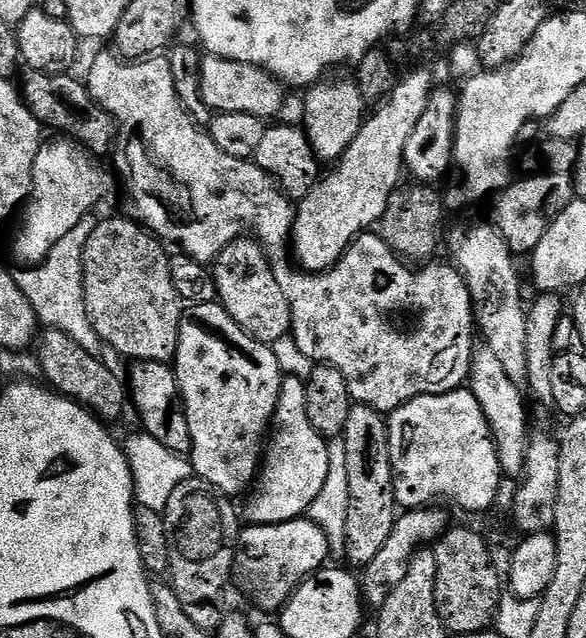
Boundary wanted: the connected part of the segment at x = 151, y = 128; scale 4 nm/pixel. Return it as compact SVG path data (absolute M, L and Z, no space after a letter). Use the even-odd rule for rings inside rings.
M115 52L100 53L92 61L92 66L88 69L86 84L90 95L97 101L112 118L115 119L119 132L136 133L124 146L121 144L115 150L116 169L120 172L120 181L124 184L124 193L128 196L128 209L132 220L147 227L152 233L167 243L169 246L177 245L177 250L183 251L188 256L193 257L198 263L208 267L215 262L219 253L230 243L241 240L245 236L247 229L252 229L251 236L260 242L264 249L264 254L268 256L268 262L272 264L274 279L278 279L278 287L282 287L282 295L286 295L286 303L290 303L292 312L292 331L290 336L298 343L298 348L305 355L310 355L314 363L321 365L332 365L340 369L342 375L348 381L349 395L353 402L361 405L369 405L385 415L393 413L398 406L406 404L410 399L421 397L422 395L442 395L455 389L461 388L472 376L472 358L477 352L476 337L478 341L478 322L473 308L472 295L468 290L468 285L464 281L464 276L460 270L448 265L436 265L437 263L428 263L423 267L413 267L397 257L391 247L375 232L369 231L360 234L353 240L345 251L344 256L336 262L330 269L325 269L322 273L309 273L294 264L290 256L290 242L292 240L292 228L296 222L297 206L289 200L284 190L273 180L272 174L259 168L255 160L249 159L243 161L234 155L226 155L218 143L207 131L201 128L197 122L193 121L191 115L184 109L179 101L178 92L174 87L174 76L171 71L169 58L164 55L157 55L142 61L126 61Z

